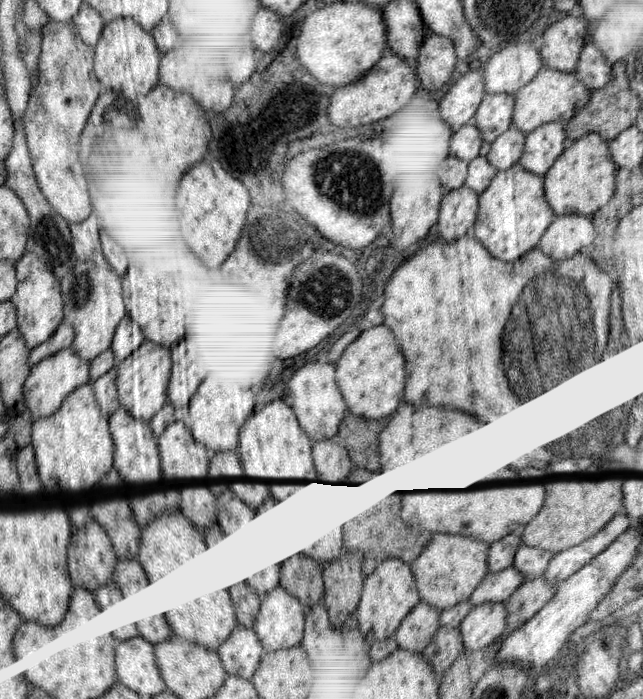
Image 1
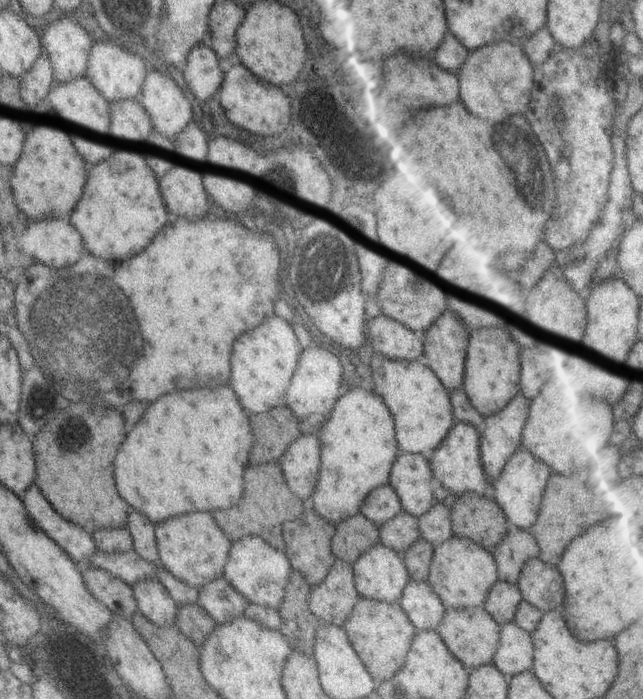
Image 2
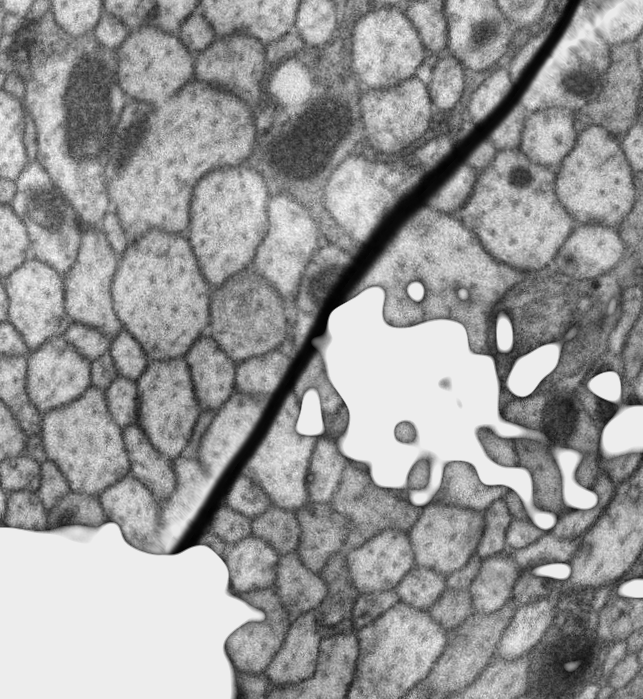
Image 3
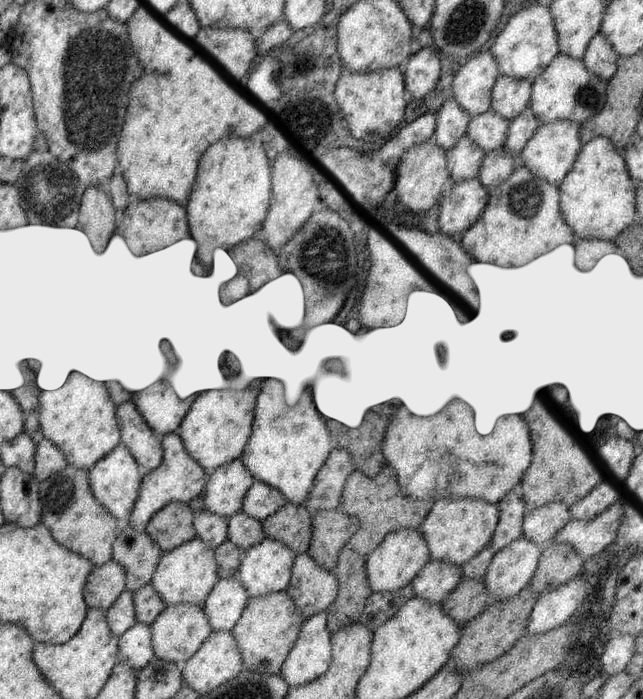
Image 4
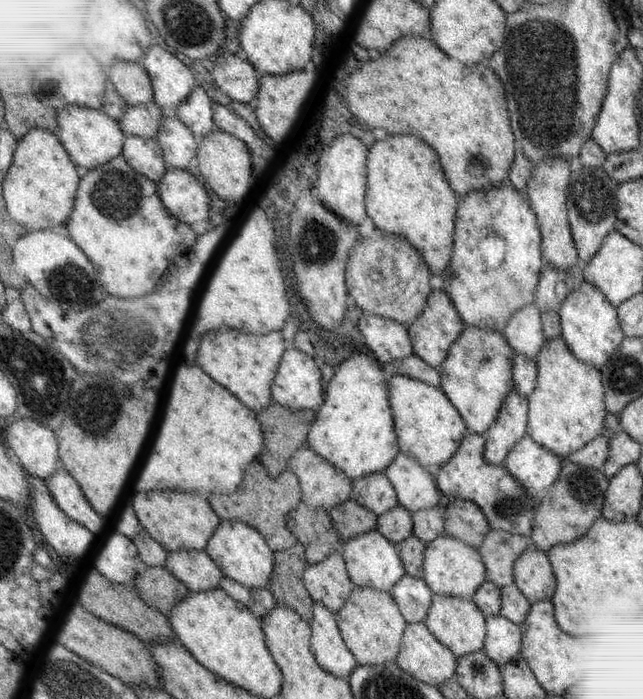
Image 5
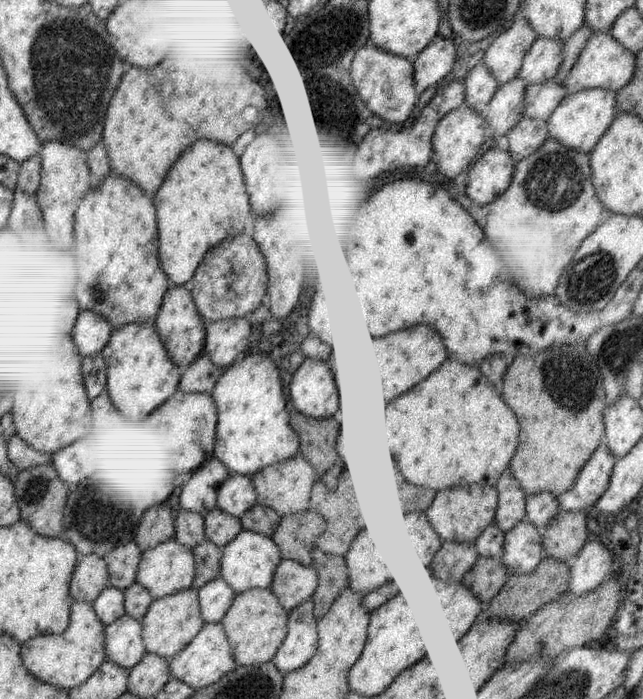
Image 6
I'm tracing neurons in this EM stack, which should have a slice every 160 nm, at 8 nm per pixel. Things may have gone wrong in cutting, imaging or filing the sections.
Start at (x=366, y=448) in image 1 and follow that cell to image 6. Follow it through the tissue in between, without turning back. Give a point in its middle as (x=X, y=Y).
(x=317, y=439)

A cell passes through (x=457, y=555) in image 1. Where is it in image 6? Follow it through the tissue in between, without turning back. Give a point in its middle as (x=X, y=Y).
(x=461, y=515)

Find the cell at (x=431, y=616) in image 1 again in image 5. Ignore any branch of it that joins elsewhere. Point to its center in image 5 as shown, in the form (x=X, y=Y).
(x=196, y=571)

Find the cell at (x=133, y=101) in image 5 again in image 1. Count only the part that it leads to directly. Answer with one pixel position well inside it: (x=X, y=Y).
(x=493, y=116)

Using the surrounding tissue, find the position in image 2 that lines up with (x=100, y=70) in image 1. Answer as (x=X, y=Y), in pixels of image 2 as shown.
(x=532, y=104)

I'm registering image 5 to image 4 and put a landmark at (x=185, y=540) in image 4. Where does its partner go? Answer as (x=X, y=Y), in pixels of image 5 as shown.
(x=454, y=540)

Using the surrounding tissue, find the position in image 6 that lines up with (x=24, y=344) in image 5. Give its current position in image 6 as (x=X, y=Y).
(x=636, y=336)

